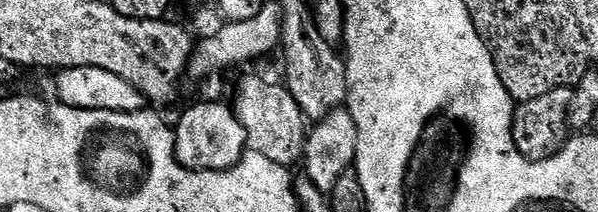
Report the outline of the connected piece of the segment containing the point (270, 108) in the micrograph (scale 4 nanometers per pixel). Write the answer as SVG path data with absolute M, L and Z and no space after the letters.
M248 77L239 82L238 88L244 92L244 99L242 103L234 103L234 109L241 123L246 123L245 131L249 142L254 143L255 152L272 157L279 165L295 166L295 161L297 164L303 158L309 126L294 95L283 84L267 85L260 77Z

